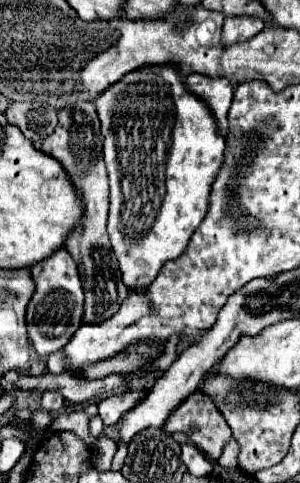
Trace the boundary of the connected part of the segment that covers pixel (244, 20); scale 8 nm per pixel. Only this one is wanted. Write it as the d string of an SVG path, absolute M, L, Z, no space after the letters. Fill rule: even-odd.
M252 16L226 18L224 20L224 28L222 28L222 44L228 46L228 44L236 44L236 42L250 40L262 28L264 28L264 22L258 20L258 18L252 18Z

